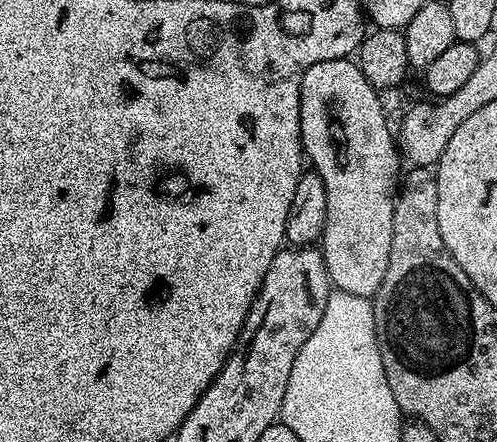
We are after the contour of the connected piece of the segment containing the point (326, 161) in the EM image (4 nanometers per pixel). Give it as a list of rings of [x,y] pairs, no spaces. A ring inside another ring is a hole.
[[[350,58],[321,61],[303,74],[299,86],[299,124],[303,154],[309,160],[315,174],[325,181],[327,220],[321,240],[323,260],[334,290],[353,293],[357,297],[371,299],[381,281],[385,281],[385,269],[389,269],[389,253],[393,241],[393,209],[395,196],[401,182],[399,159],[393,127],[387,124],[380,92],[361,73],[358,62]]]

